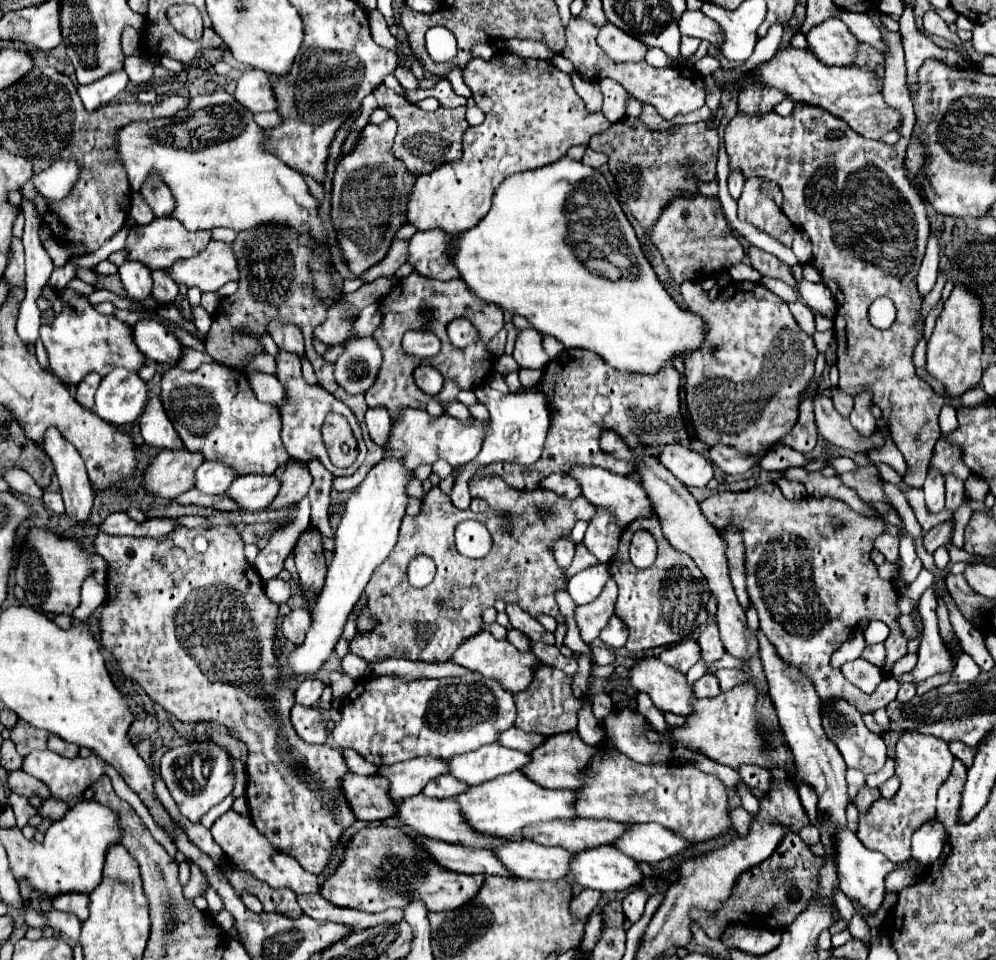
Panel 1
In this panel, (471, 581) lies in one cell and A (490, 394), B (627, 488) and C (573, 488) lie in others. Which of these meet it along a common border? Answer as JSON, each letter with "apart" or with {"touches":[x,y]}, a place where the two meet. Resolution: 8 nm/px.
{"A":{"touches":[455,505]},"B":{"touches":[589,501]},"C":{"touches":[560,494]}}

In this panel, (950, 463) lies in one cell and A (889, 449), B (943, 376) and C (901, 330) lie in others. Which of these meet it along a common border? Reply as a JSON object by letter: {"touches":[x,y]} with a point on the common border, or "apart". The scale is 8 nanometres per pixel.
{"A":"apart","B":"apart","C":{"touches":[933,451]}}

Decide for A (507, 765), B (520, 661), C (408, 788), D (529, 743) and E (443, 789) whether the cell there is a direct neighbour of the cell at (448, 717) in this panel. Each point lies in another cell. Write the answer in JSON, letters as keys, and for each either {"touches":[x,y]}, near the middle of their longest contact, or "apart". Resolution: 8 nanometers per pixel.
{"A":{"touches":[474,750]},"B":{"touches":[493,678]},"C":{"touches":[412,758]},"D":{"touches":[504,731]},"E":"apart"}

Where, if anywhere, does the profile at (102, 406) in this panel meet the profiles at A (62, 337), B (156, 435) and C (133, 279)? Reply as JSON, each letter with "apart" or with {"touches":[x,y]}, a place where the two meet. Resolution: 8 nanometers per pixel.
{"A":{"touches":[120,367]},"B":{"touches":[142,410]},"C":"apart"}

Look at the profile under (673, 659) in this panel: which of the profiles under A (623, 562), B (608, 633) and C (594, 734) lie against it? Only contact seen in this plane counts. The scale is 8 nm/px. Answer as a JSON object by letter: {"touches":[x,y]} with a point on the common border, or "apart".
{"A":{"touches":[679,642]},"B":"apart","C":"apart"}

